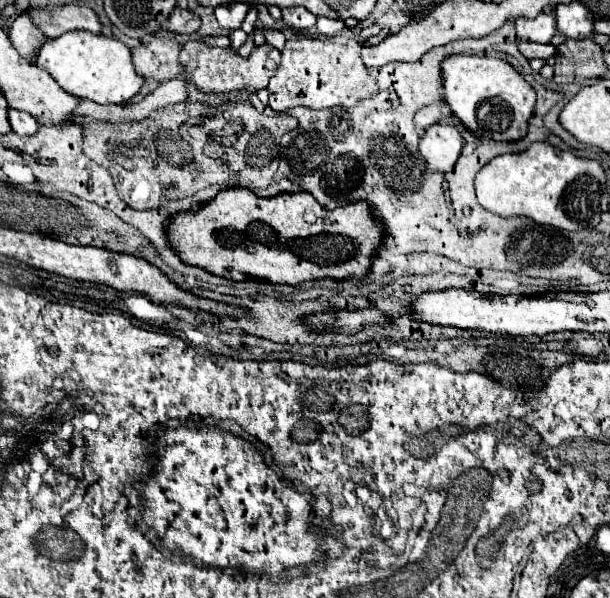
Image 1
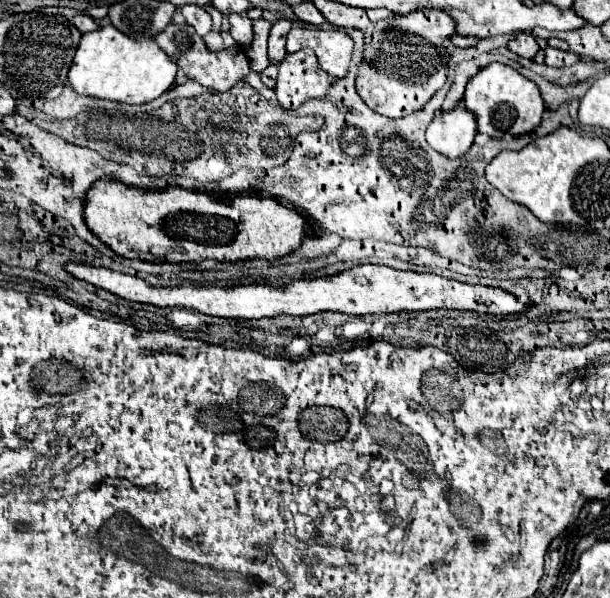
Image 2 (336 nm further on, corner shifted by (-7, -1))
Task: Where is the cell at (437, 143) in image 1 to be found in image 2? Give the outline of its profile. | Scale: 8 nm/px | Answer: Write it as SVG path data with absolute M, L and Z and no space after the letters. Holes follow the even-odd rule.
M468 109L442 111L426 129L426 141L448 159L460 159L470 149L476 135L476 119Z

